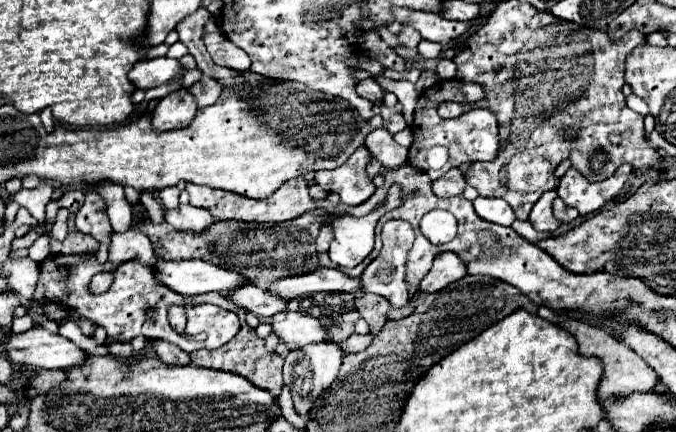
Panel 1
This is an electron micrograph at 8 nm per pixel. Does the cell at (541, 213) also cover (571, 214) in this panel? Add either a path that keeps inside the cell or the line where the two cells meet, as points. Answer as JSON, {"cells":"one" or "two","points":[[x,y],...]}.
{"cells":"two","points":[[552,199],[552,210],[554,216],[557,218],[557,221],[560,221],[560,224]]}

